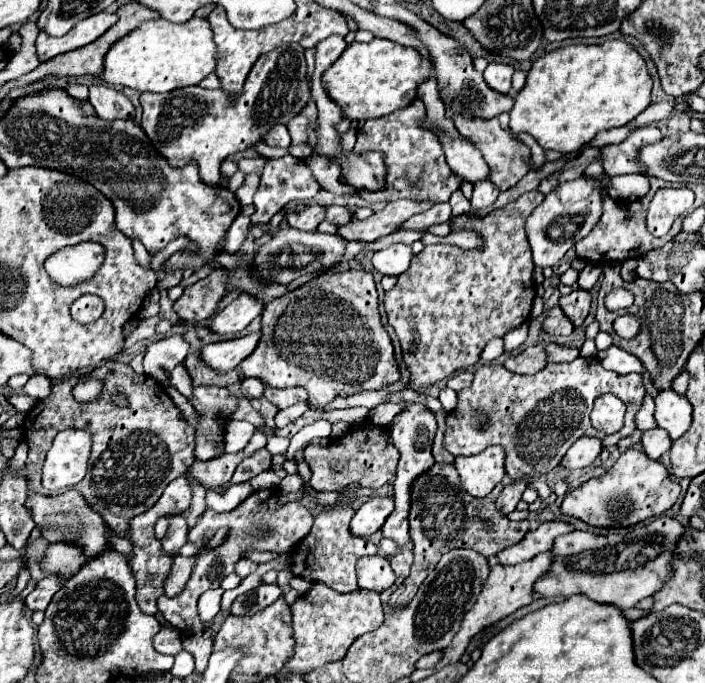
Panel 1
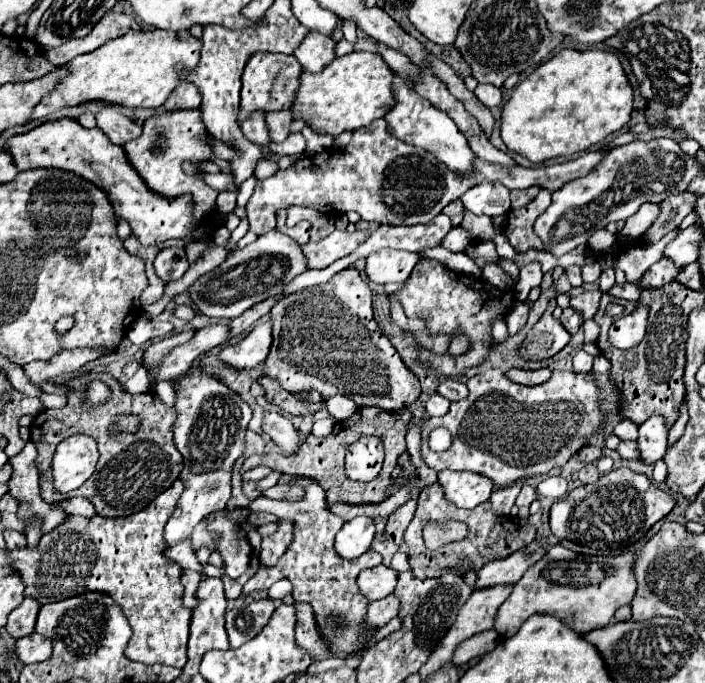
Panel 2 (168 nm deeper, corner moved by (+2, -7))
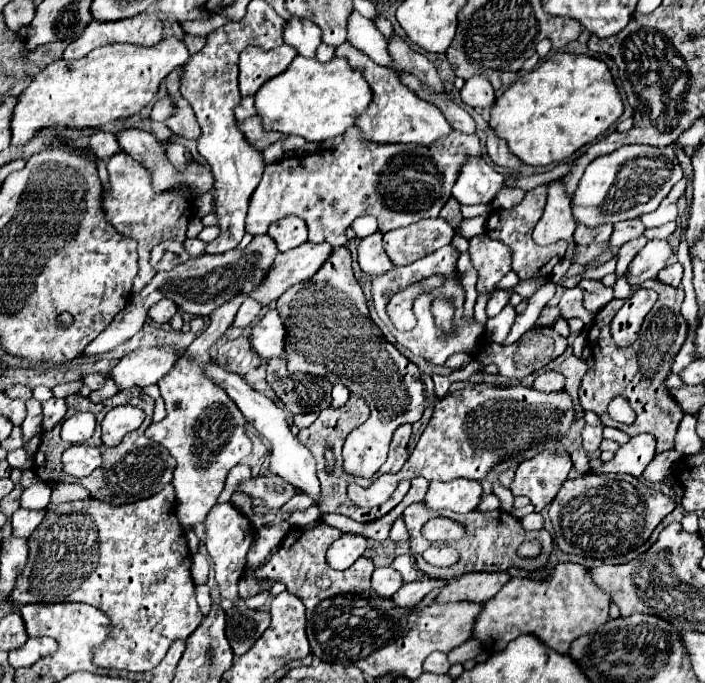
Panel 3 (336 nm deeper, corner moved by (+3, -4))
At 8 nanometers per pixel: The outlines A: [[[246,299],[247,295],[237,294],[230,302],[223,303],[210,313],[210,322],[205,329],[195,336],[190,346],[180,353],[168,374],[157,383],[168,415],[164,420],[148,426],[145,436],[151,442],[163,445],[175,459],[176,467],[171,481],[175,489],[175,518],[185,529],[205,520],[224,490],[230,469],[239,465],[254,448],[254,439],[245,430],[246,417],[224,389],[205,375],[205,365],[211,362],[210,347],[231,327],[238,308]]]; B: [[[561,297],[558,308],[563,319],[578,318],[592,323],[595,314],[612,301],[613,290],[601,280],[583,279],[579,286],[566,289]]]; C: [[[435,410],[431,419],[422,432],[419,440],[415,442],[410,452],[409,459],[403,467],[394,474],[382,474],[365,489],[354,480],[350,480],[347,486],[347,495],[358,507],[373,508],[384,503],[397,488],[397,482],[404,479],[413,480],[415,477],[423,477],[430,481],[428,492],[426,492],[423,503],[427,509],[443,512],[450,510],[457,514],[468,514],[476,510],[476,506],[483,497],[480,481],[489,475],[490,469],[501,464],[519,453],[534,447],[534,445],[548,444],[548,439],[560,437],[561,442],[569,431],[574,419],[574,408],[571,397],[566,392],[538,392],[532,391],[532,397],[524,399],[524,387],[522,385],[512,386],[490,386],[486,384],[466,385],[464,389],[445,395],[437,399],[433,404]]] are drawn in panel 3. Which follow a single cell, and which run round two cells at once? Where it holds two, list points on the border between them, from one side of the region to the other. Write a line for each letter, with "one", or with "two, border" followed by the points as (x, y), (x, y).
A: one
B: two, border (579, 286), (578, 288), (582, 293), (582, 305), (594, 314)
C: two, border (430, 482), (432, 480), (446, 481), (459, 477), (471, 478), (479, 482)

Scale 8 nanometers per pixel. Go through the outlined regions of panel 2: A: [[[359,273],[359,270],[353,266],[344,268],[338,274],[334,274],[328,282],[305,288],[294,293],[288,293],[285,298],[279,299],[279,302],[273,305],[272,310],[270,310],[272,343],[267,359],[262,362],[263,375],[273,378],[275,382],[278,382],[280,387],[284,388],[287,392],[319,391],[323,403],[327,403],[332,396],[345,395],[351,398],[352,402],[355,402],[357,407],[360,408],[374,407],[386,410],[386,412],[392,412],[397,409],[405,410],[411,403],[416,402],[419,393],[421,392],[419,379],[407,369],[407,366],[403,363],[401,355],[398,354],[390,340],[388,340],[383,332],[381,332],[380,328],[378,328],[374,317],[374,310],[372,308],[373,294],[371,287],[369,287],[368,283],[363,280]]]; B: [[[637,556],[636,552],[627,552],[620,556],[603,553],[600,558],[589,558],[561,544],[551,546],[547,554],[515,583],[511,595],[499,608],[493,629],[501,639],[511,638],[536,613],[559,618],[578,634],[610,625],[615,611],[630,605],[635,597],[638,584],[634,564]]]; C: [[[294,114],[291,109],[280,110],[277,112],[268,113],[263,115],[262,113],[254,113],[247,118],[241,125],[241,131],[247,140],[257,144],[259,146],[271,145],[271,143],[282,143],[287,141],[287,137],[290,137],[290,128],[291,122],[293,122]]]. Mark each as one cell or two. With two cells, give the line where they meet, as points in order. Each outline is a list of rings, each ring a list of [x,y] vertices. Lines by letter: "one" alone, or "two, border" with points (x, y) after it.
A: one
B: one
C: two, border (265, 115), (264, 120), (267, 132), (272, 142)

